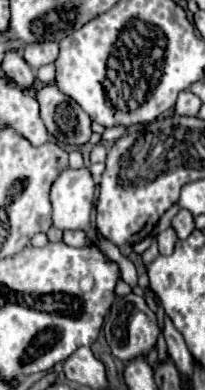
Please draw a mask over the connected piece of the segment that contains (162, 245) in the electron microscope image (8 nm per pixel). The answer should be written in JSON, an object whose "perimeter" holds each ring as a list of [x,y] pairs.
{"perimeter":[[[168,228],[168,230],[160,232],[160,234],[158,234],[158,248],[160,248],[160,254],[172,254],[176,240],[178,240],[178,236],[176,236],[174,228]]]}

